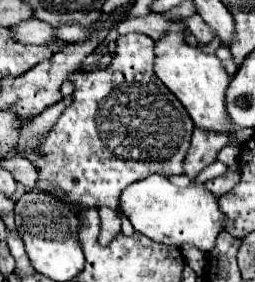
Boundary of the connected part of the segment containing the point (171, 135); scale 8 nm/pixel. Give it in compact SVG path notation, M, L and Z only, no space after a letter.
M126 34L126 36L118 36L116 40L116 54L112 56L112 62L106 66L106 68L94 68L86 74L86 70L78 70L78 72L72 72L68 76L68 82L74 84L74 94L72 94L72 104L66 106L66 110L60 114L60 118L56 120L56 124L50 128L50 132L42 138L42 142L36 146L36 148L28 148L28 150L20 150L20 154L24 158L28 158L36 170L38 170L38 182L36 186L40 190L46 190L46 192L52 192L52 190L58 190L60 194L64 194L68 198L68 202L72 206L82 206L82 208L102 208L102 206L108 206L112 210L118 210L118 204L120 204L120 192L130 186L132 182L138 182L150 174L162 174L162 176L180 176L184 174L184 158L186 158L186 152L190 148L190 136L192 136L192 130L194 130L194 124L192 124L192 118L188 116L186 108L180 104L180 100L162 84L162 80L156 78L154 74L154 40L144 36L144 34Z

